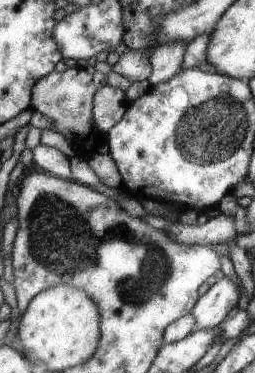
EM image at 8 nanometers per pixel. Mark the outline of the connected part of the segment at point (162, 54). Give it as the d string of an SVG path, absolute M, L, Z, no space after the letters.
M175 41L173 44L163 43L151 54L152 73L148 81L151 86L167 82L178 70L183 68L182 62L188 46L183 41Z

